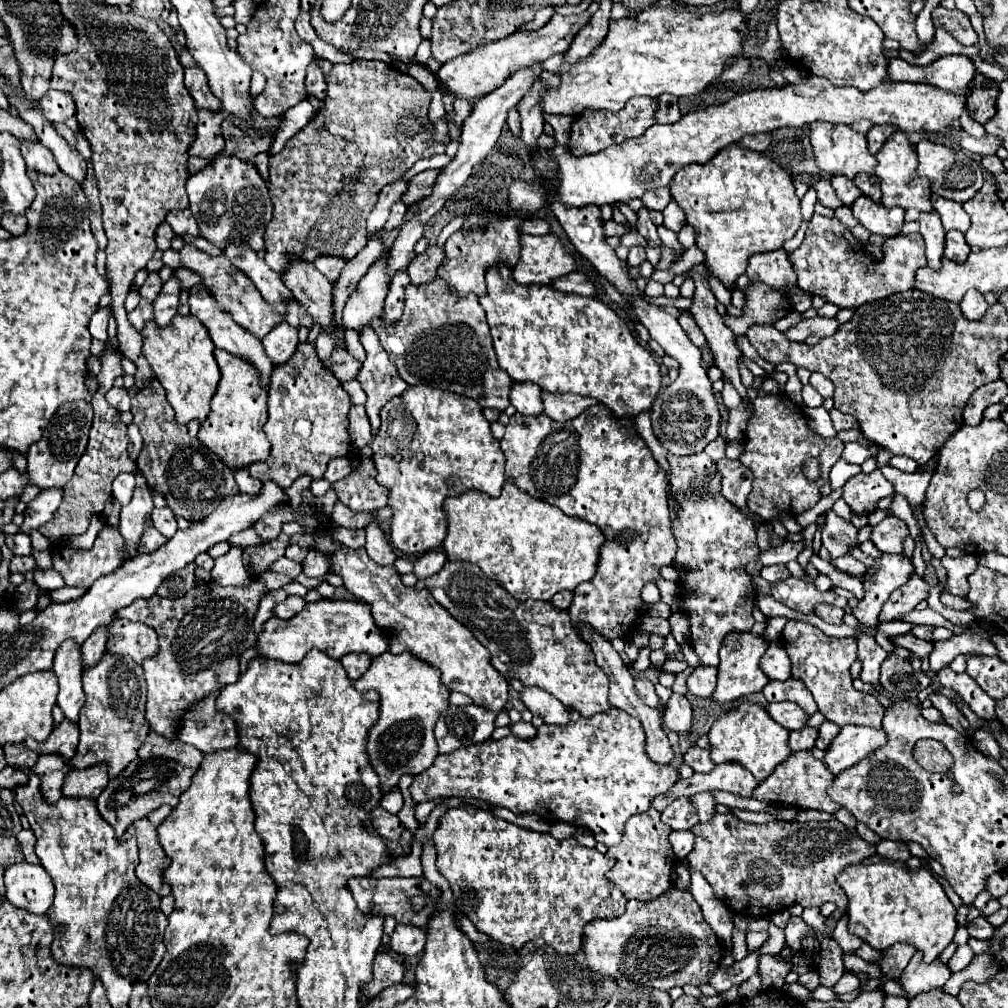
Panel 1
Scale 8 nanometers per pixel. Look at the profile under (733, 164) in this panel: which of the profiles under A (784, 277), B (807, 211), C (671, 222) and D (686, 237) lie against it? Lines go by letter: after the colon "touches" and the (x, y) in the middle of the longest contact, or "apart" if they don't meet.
A: touches (760, 252)
B: touches (800, 209)
C: touches (680, 208)
D: touches (694, 230)

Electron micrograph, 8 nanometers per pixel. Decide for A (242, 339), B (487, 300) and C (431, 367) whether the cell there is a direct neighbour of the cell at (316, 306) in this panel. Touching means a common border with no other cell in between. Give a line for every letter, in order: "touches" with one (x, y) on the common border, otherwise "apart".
A: apart
B: apart
C: apart

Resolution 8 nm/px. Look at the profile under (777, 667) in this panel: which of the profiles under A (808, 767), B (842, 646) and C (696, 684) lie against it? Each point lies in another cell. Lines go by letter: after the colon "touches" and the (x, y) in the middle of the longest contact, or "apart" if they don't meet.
A: apart
B: touches (788, 656)
C: apart

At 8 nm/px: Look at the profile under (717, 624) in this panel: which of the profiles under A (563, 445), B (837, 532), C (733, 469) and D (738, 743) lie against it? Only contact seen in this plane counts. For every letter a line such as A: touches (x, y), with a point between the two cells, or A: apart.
A: touches (675, 542)
B: apart
C: touches (721, 490)
D: apart

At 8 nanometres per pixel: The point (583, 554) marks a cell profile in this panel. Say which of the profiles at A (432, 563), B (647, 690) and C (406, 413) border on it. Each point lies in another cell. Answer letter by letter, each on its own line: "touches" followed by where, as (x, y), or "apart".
A: touches (445, 553)
B: apart
C: touches (458, 495)

